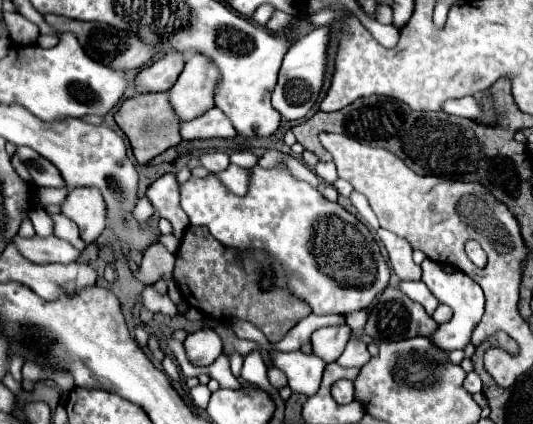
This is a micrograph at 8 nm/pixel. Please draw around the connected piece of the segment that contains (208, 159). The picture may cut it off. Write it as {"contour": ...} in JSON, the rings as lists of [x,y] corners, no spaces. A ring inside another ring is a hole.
{"contour":[[[209,152],[201,156],[201,164],[209,170],[209,172],[221,172],[225,170],[231,162],[229,162],[229,154],[225,152]]]}

